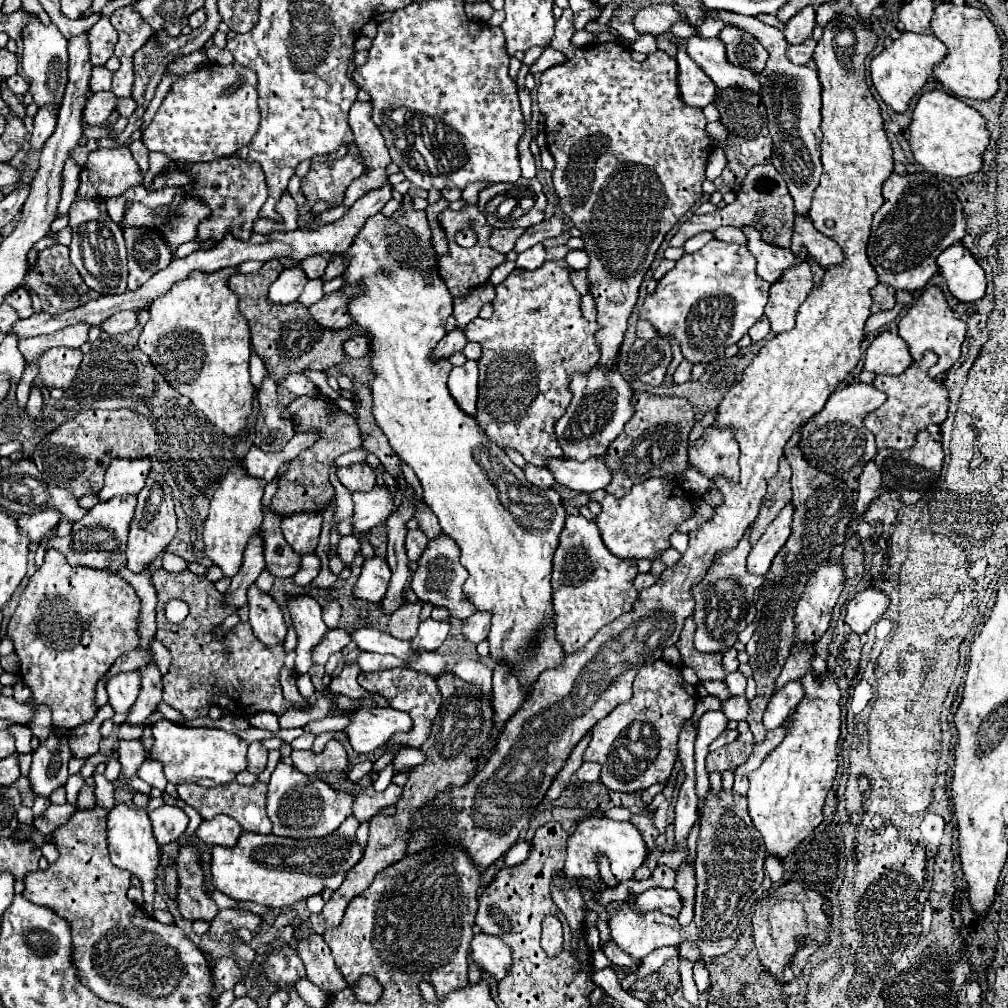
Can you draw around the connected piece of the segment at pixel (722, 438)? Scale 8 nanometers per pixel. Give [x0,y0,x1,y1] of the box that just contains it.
[688,424,740,484]

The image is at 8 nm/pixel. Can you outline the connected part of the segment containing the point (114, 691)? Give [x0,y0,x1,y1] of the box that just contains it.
[106,672,140,712]

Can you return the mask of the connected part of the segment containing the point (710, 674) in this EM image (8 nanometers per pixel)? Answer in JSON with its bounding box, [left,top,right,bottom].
[676,616,726,680]

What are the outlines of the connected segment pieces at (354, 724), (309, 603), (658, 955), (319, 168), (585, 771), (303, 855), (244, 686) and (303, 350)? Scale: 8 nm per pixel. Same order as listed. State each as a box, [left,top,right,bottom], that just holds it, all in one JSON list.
[[344,706,412,754],[288,596,328,674],[620,946,678,990],[298,142,364,228],[576,762,602,784],[212,832,364,908],[152,568,308,720],[230,260,366,384]]

